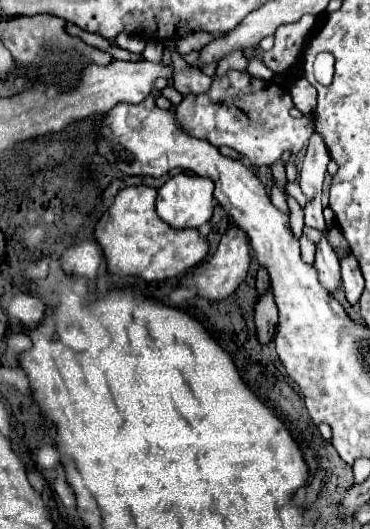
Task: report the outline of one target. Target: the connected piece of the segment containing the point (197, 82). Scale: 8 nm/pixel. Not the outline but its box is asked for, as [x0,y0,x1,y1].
[163,42,213,94]

